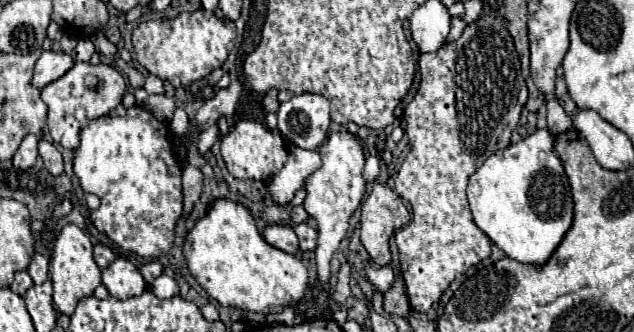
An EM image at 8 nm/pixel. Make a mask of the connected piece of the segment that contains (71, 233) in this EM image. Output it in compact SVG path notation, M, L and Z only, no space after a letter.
M68 223L58 233L56 247L54 247L54 253L52 253L50 279L52 279L52 285L54 285L54 305L64 315L72 315L74 309L76 309L76 303L80 299L92 295L94 289L102 283L100 269L92 259L92 243L80 227Z

